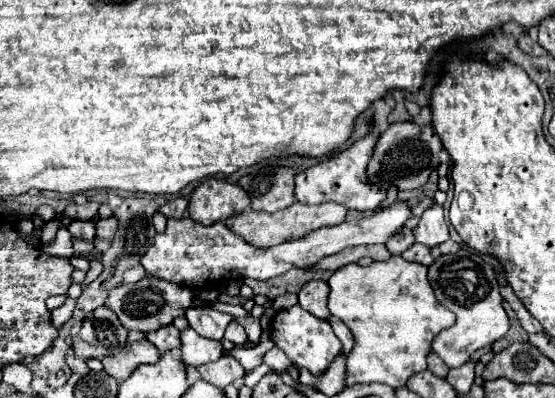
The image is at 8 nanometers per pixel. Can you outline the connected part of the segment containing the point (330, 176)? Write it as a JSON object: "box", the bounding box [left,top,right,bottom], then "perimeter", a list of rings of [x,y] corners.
{"box":[295,132,385,212],"perimeter":[[[369,132],[355,144],[351,144],[347,150],[335,154],[333,158],[325,160],[323,164],[311,166],[295,176],[295,200],[301,204],[323,204],[323,202],[337,202],[345,206],[347,210],[359,210],[359,212],[371,212],[379,206],[379,202],[385,200],[385,192],[375,188],[373,184],[367,184],[363,180],[363,172],[367,166],[367,160],[371,160],[371,148],[375,146],[375,132]]]}

